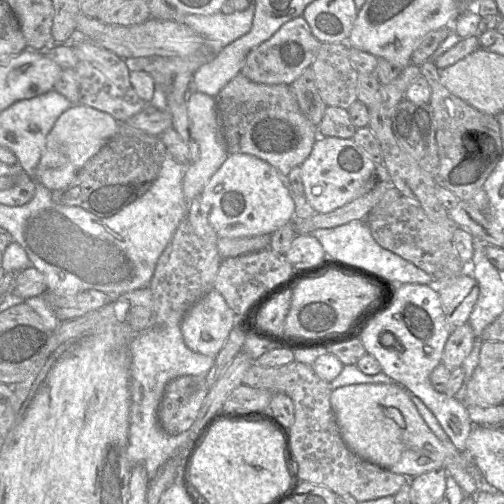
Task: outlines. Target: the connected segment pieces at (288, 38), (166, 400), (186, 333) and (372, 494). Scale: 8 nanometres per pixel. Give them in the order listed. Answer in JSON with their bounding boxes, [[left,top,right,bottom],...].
[[241,16,320,85],[157,375,208,435],[180,289,236,357],[242,361,409,503]]

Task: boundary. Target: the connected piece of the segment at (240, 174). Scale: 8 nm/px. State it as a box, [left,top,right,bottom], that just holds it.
[200,153,295,237]

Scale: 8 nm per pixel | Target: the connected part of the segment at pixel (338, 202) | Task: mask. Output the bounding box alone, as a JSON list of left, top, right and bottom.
[300,136,375,212]

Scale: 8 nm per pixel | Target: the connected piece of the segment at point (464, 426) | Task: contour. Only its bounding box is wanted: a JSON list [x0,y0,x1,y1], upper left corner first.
[358,281,474,452]

